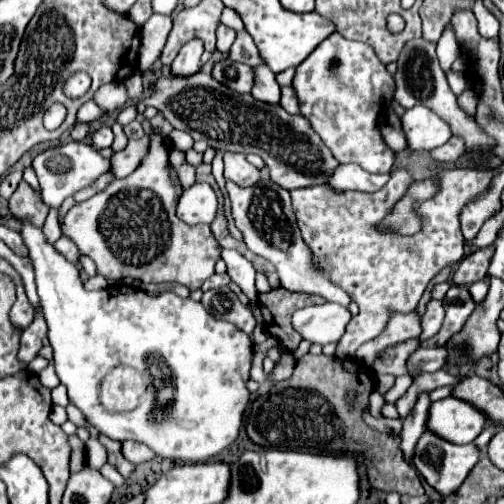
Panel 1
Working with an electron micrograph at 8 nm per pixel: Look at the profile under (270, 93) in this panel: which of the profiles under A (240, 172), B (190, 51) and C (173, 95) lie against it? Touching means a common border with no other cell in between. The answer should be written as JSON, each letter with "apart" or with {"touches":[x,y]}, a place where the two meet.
{"A":"apart","B":"apart","C":{"touches":[263,102]}}

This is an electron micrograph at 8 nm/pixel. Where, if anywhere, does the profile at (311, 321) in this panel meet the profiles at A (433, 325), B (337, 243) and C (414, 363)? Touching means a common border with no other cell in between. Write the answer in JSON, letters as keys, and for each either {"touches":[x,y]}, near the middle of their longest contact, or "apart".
{"A":"apart","B":{"touches":[345,328]},"C":"apart"}

